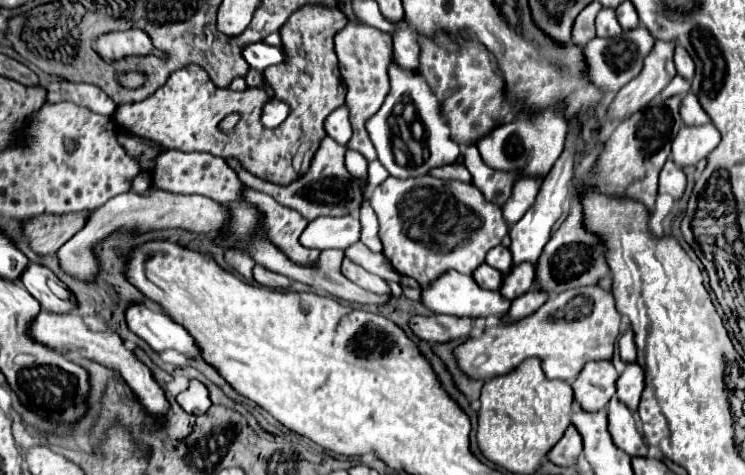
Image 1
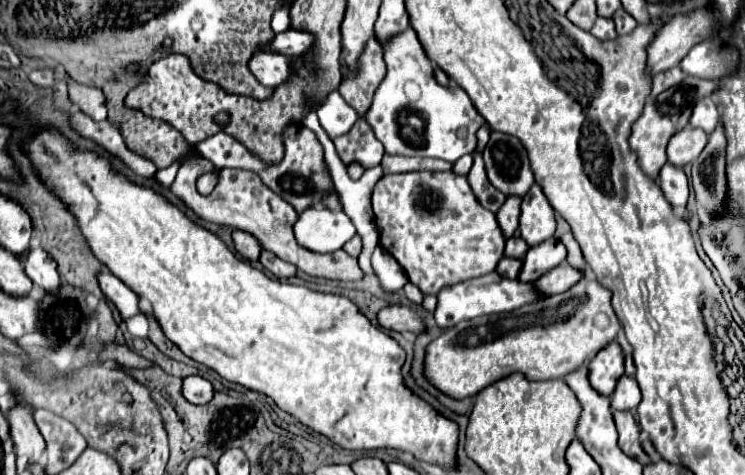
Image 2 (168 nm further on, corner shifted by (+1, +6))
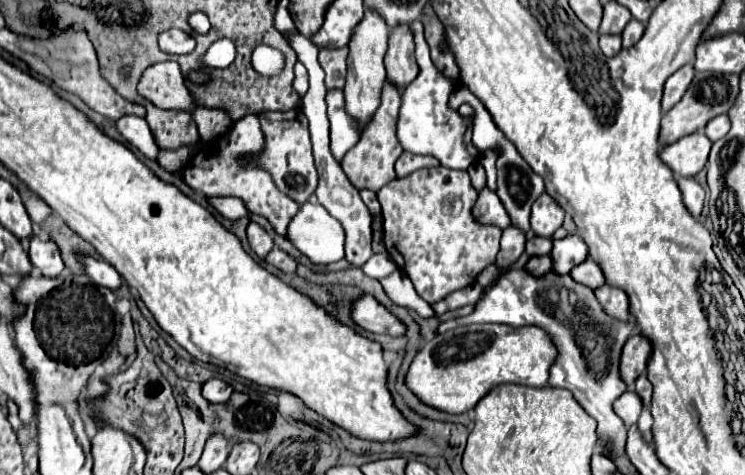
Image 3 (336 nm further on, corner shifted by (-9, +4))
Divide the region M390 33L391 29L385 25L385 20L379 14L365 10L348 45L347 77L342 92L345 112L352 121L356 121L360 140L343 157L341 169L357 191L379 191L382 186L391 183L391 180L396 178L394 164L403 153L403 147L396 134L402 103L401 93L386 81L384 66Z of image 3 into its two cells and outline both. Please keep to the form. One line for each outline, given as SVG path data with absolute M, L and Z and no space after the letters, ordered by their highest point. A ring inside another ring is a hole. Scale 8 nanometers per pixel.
M365 10L348 45L347 77L342 92L344 93L345 112L352 118L352 121L356 121L359 133L363 133L367 124L371 123L373 115L381 104L381 95L387 78L384 56L388 50L390 33L391 29L385 25L385 20L379 14Z
M386 81L381 95L381 104L373 115L371 123L367 124L363 133L360 133L359 142L343 157L341 169L357 191L363 189L379 191L382 186L396 178L394 164L403 153L403 147L396 134L401 103L401 93Z

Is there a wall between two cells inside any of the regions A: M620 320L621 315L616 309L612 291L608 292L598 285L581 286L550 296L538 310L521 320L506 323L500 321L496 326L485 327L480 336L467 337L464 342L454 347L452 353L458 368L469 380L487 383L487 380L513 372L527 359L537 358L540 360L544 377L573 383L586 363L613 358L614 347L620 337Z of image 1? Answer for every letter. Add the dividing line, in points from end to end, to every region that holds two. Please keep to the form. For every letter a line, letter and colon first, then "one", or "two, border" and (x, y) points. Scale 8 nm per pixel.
A: one

